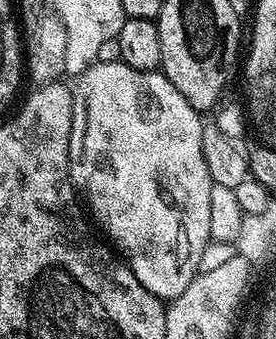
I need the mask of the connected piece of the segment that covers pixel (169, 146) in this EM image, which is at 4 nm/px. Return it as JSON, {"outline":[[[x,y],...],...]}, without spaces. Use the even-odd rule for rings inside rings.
{"outline":[[[96,62],[89,70],[83,72],[81,76],[77,77],[75,84],[78,85],[73,85],[72,88],[74,105],[72,106],[72,134],[70,135],[70,181],[74,183],[75,189],[80,193],[85,207],[89,211],[90,208],[94,211],[95,218],[102,223],[103,230],[110,235],[108,237],[109,243],[128,261],[130,269],[134,271],[140,282],[140,286],[144,286],[144,290],[148,290],[159,300],[171,302],[183,294],[194,276],[199,274],[200,256],[204,252],[206,244],[212,240],[209,230],[209,206],[215,183],[211,180],[208,166],[204,162],[204,150],[202,149],[204,120],[200,113],[190,105],[188,98],[184,98],[184,94],[180,94],[180,90],[176,90],[176,86],[172,86],[170,79],[161,71],[141,72],[140,70],[132,70],[121,62],[102,63]]]}

